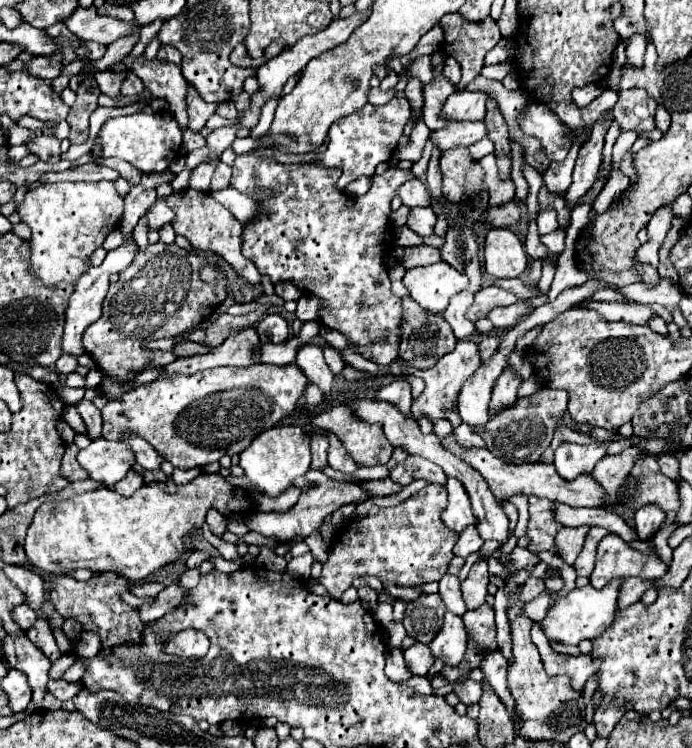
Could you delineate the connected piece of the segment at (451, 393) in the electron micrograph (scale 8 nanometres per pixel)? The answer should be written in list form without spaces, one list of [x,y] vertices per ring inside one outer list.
[[[460,340],[460,342],[456,344],[456,350],[450,352],[450,354],[446,354],[442,360],[438,360],[438,364],[436,364],[434,368],[430,368],[430,370],[412,370],[412,368],[406,368],[404,362],[400,360],[400,366],[402,366],[408,374],[422,378],[424,384],[426,384],[422,396],[412,402],[412,418],[416,418],[416,420],[420,420],[422,416],[446,418],[446,420],[450,420],[450,424],[456,428],[456,426],[462,422],[462,418],[460,418],[458,412],[456,412],[458,392],[460,392],[462,384],[466,382],[466,378],[472,376],[480,364],[482,364],[482,360],[480,360],[480,350],[478,350],[478,344],[472,342],[472,340]]]

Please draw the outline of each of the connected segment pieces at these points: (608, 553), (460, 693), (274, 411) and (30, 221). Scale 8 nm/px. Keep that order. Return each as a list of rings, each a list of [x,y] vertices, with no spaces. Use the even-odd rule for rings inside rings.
[[[606,534],[598,544],[596,568],[590,576],[594,588],[604,588],[614,578],[638,576],[644,580],[660,580],[668,566],[656,552],[638,552],[618,534]]]
[[[466,680],[466,682],[458,682],[454,684],[454,694],[460,698],[460,702],[464,702],[466,706],[476,704],[480,700],[482,694],[482,684],[474,682],[474,680]]]
[[[294,362],[286,366],[252,364],[250,368],[214,368],[192,376],[162,376],[142,388],[126,392],[118,400],[110,400],[102,408],[102,436],[106,440],[118,440],[128,432],[138,434],[150,446],[154,446],[156,452],[172,466],[184,470],[200,468],[210,462],[216,462],[224,454],[240,454],[260,432],[274,428],[284,416],[288,416],[294,410],[308,384],[310,382]]]
[[[54,182],[38,186],[30,192],[26,192],[22,206],[18,208],[18,214],[22,222],[26,222],[32,228],[32,268],[34,276],[38,276],[44,284],[58,284],[58,282],[76,282],[82,272],[90,268],[88,256],[102,246],[104,238],[118,226],[124,210],[124,200],[114,188],[114,182]]]

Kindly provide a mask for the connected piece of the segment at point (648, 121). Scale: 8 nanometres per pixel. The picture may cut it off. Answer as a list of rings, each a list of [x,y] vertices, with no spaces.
[[[640,88],[622,90],[616,106],[612,108],[614,120],[620,126],[620,132],[632,130],[636,134],[654,130],[654,114],[656,114],[656,102],[654,98]]]

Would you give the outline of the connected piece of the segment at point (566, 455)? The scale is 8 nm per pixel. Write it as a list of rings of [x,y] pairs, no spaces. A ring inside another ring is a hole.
[[[592,442],[588,446],[562,444],[556,450],[554,466],[560,476],[564,476],[566,480],[574,480],[578,474],[594,470],[594,466],[608,454],[608,444],[610,442]]]

